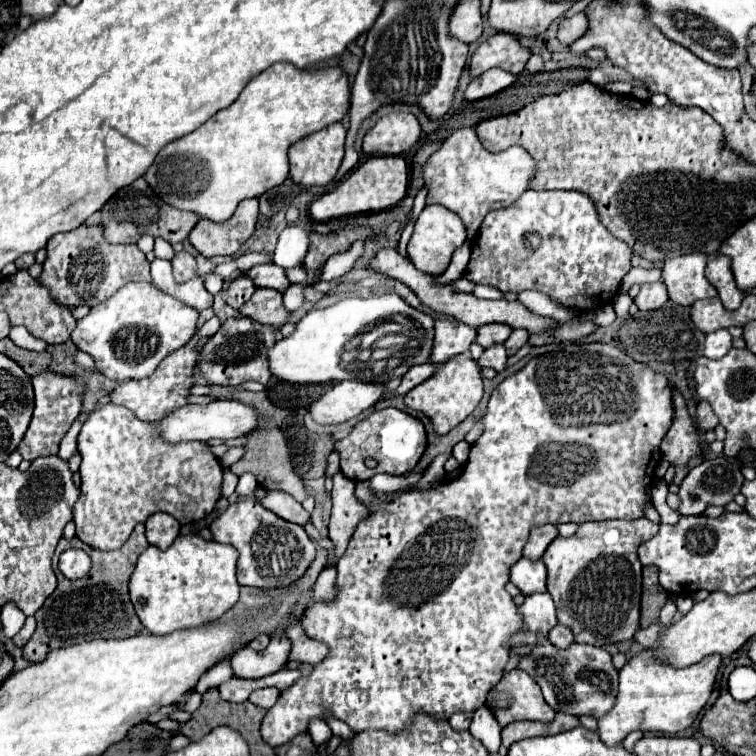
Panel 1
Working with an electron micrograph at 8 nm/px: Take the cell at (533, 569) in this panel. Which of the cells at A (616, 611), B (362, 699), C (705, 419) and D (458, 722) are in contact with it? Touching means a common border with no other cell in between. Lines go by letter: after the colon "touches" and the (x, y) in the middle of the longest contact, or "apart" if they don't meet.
A: touches (546, 574)
B: touches (511, 567)
C: apart
D: apart

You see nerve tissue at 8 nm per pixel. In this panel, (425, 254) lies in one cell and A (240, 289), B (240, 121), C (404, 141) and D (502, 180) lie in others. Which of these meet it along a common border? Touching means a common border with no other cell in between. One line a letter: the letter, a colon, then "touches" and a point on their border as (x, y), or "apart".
A: apart
B: apart
C: apart
D: touches (454, 213)

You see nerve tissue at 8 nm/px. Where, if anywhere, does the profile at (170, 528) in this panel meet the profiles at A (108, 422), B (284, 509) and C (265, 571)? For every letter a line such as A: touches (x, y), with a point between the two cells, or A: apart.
A: touches (166, 513)
B: apart
C: apart

